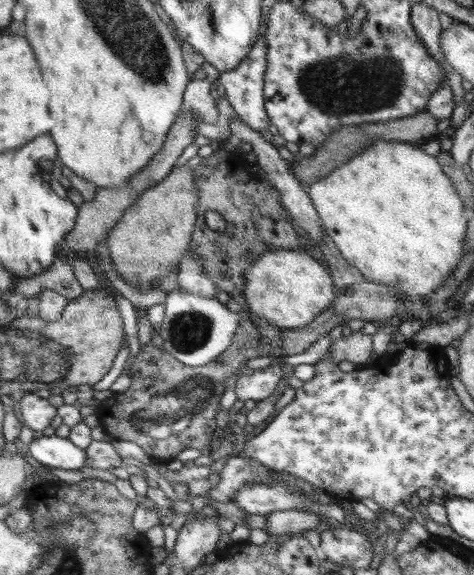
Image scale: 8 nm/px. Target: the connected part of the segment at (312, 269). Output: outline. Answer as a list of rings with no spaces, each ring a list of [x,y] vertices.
[[[306,245],[304,249],[278,248],[252,261],[245,271],[245,286],[239,300],[244,306],[244,314],[254,313],[280,329],[308,326],[317,315],[337,304],[329,271],[306,252]]]

